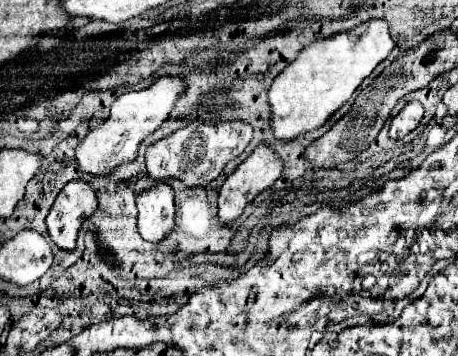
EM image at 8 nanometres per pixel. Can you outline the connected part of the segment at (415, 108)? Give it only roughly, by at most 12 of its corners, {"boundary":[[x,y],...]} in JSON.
{"boundary":[[408,102],[390,122],[390,140],[410,134],[424,118],[420,102]]}

